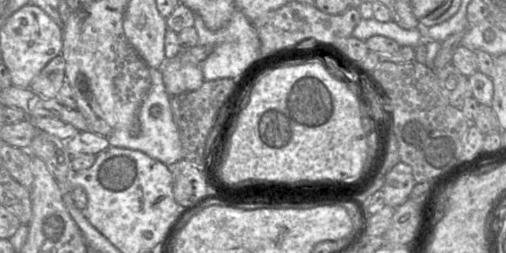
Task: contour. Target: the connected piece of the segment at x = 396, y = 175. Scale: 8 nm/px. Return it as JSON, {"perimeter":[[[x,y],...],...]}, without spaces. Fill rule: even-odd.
{"perimeter":[[[399,162],[385,176],[385,182],[381,188],[385,205],[393,208],[402,205],[409,198],[416,184],[412,168]]]}

